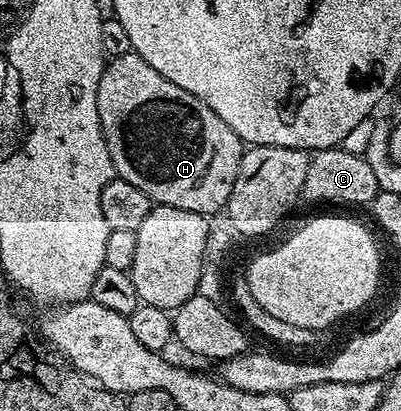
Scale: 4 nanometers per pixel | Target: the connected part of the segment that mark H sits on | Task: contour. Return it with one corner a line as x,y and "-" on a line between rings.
132,51
110,58
104,64
101,83
97,87
97,115
116,174
145,191
152,203
204,215
218,214
226,206
241,167
244,138
217,119
197,95
189,95
189,91
181,91
177,83
169,83
165,75
157,75
141,55

